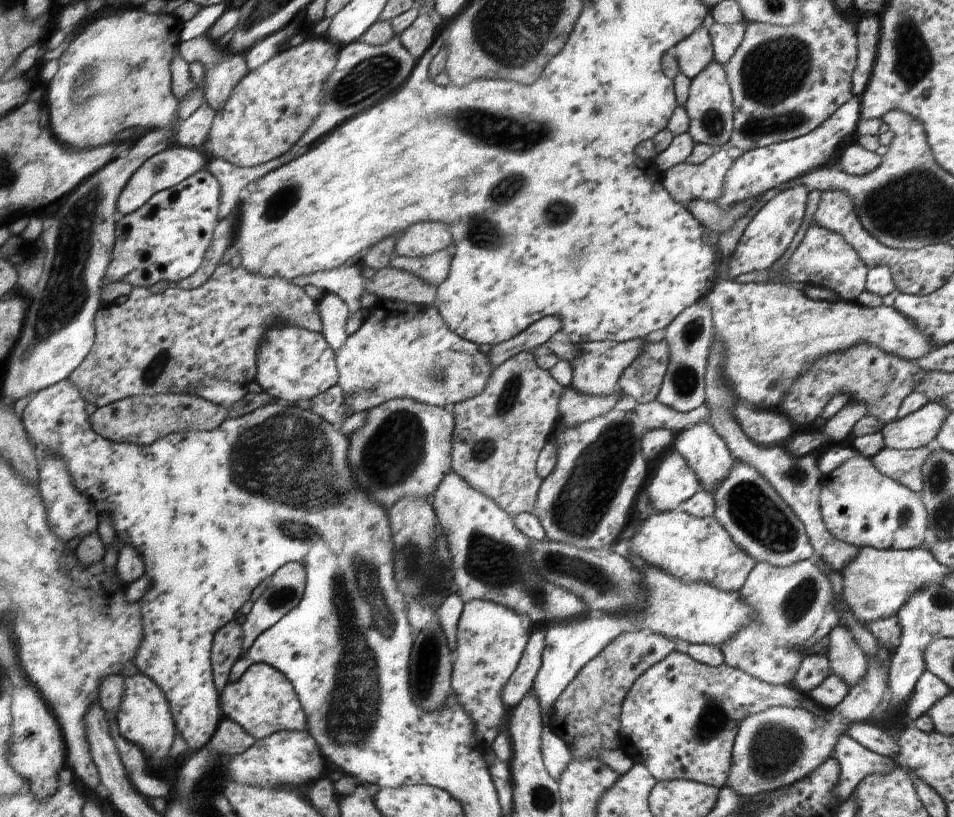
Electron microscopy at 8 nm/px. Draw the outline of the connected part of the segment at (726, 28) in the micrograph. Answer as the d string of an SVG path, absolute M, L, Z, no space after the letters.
M714 21L709 28L709 35L713 41L714 59L723 65L726 64L740 46L745 28L744 23L725 25Z

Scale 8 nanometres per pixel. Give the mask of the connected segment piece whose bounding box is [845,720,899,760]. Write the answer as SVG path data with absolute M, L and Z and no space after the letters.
M866 721L850 723L845 728L845 734L864 748L876 752L883 757L893 760L897 757L899 746L890 735L886 734L883 726Z

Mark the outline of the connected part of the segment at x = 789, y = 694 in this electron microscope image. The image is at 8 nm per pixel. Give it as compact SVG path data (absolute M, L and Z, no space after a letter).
M678 650L672 651L665 659L646 670L630 687L624 700L621 714L621 749L632 762L645 765L657 781L684 779L712 785L717 789L725 786L733 742L737 738L738 725L744 718L770 707L807 710L807 705L816 706L812 698L787 685L768 684L724 663L713 667L695 661L693 657Z

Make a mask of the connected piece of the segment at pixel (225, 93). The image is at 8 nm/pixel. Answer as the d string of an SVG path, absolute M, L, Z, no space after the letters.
M206 35L199 36L194 40L183 41L180 46L179 55L188 63L202 62L203 71L203 98L215 111L221 109L227 98L231 95L232 89L239 83L239 80L249 71L245 58L239 54L230 53L225 48L216 47L215 41Z

